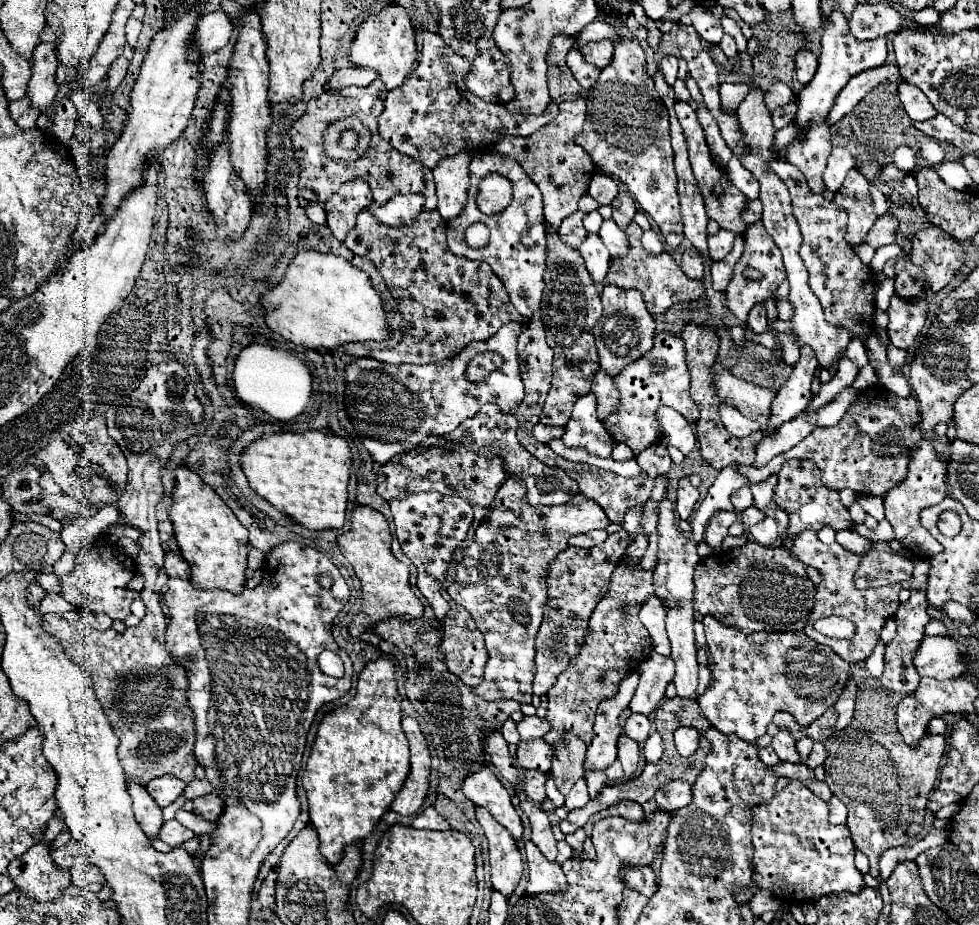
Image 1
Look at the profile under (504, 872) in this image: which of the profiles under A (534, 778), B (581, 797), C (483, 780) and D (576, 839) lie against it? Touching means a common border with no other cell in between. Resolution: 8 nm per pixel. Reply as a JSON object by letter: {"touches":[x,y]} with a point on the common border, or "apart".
{"A":"apart","B":"apart","C":{"touches":[498,823]},"D":"apart"}

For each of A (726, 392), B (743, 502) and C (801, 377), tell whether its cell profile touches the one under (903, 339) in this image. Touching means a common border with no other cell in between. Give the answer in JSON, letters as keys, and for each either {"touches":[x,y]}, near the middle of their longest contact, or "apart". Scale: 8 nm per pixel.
{"A":"apart","B":"apart","C":"apart"}

